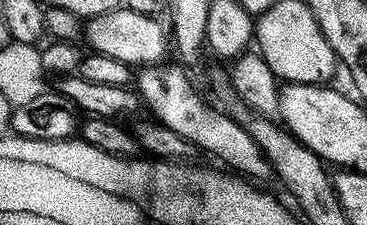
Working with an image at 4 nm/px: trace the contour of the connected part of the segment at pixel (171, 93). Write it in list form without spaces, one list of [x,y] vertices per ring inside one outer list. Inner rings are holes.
[[[159,62],[153,66],[146,66],[136,76],[136,91],[143,105],[148,109],[149,114],[157,123],[174,130],[198,148],[206,152],[215,152],[218,156],[230,160],[230,164],[237,173],[247,174],[251,172],[254,176],[262,176],[268,172],[268,165],[265,156],[256,146],[253,138],[241,128],[233,115],[217,112],[210,104],[202,101],[200,93],[194,89],[190,76],[181,63],[166,64]],[[186,71],[186,72],[185,72]],[[138,80],[138,84],[137,84]]]

